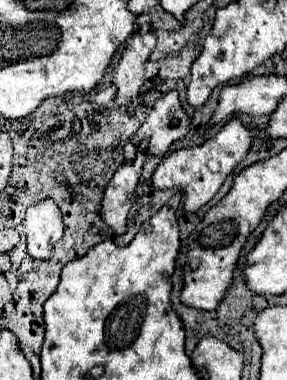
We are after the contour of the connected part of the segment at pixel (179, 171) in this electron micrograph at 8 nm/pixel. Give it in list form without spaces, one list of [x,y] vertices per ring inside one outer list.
[[[230,119],[216,137],[204,141],[204,145],[190,147],[190,149],[178,149],[172,151],[162,159],[162,163],[156,167],[152,175],[152,185],[156,189],[188,189],[192,193],[192,213],[198,211],[202,205],[206,205],[222,187],[226,177],[234,171],[234,167],[248,155],[252,145],[252,131],[242,125],[240,119]]]

